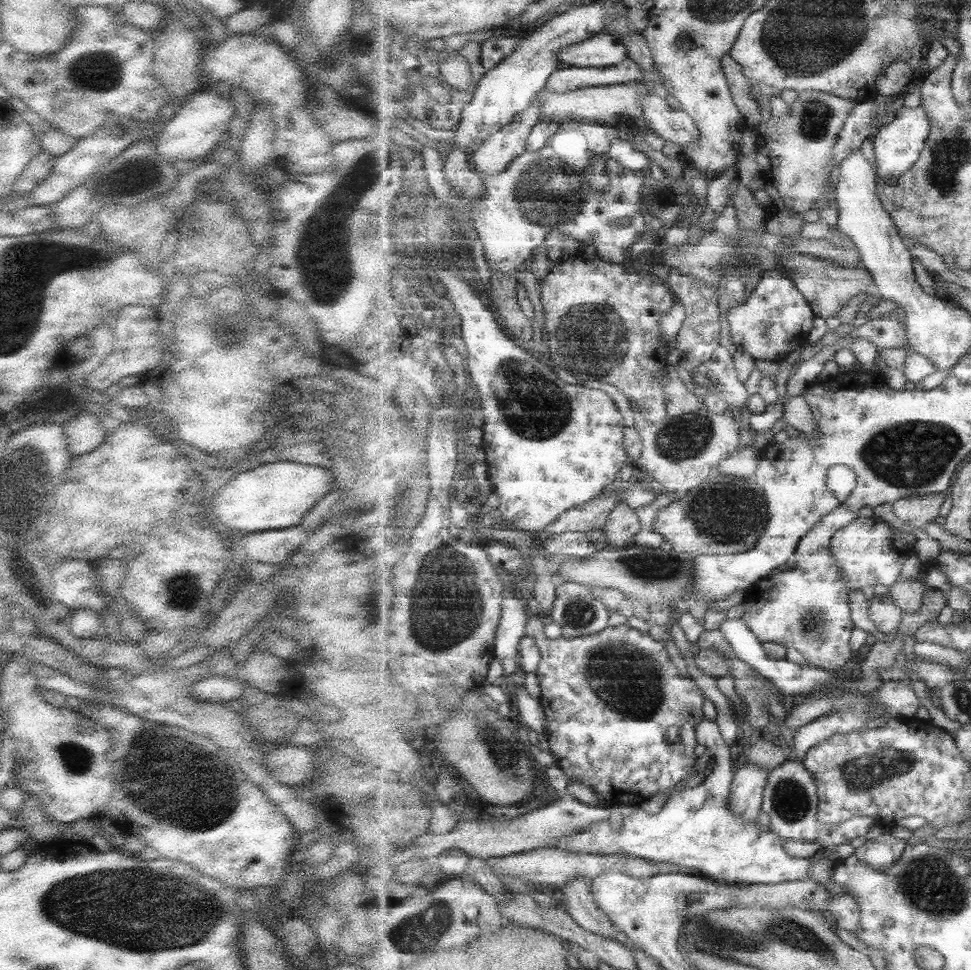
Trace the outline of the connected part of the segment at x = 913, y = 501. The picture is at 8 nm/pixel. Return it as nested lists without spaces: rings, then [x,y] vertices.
[[[945,493],[928,494],[917,498],[905,498],[894,504],[894,512],[912,531],[924,530],[927,522],[939,521],[939,508],[945,502]]]

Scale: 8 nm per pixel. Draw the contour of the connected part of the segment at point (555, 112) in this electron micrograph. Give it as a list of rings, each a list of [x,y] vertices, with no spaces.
[[[641,82],[611,86],[593,86],[577,88],[569,92],[550,92],[545,89],[539,93],[542,98],[541,119],[550,121],[585,121],[598,125],[611,125],[618,128],[620,138],[626,140],[627,134],[643,139],[649,132],[654,132],[645,114],[642,101],[654,90],[650,85]]]

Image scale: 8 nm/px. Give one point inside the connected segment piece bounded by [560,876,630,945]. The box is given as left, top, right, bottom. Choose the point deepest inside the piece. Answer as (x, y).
(579, 903)

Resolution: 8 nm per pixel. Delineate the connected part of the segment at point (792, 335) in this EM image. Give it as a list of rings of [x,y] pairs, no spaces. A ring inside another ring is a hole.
[[[783,269],[767,271],[745,303],[732,306],[722,313],[729,323],[735,346],[750,354],[753,359],[777,362],[809,345],[807,336],[816,317],[806,296]],[[764,325],[767,326],[766,332],[763,331]]]

